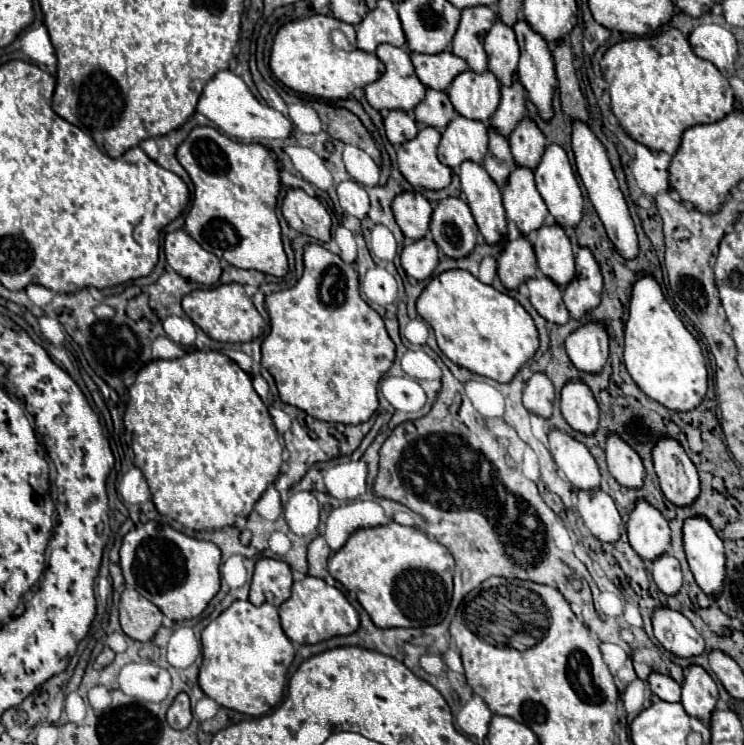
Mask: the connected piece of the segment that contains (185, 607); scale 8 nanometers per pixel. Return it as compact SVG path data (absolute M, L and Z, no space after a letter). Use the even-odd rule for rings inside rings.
M156 521L134 527L120 547L126 587L136 589L172 621L194 619L206 609L210 599L220 591L220 563L222 553L212 541L188 537Z

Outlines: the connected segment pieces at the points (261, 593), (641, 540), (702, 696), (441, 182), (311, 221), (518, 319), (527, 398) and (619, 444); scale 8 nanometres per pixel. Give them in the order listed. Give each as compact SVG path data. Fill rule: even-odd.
M264 557L258 559L256 563L247 601L252 605L262 605L264 601L270 601L272 605L280 607L290 597L290 587L292 587L290 567L280 559Z
M638 501L626 525L632 549L652 563L670 549L670 527L658 509L646 501Z
M690 665L682 681L682 701L684 711L690 717L710 723L710 717L718 703L718 687L714 679L698 665Z
M422 127L414 139L398 147L398 169L412 187L438 191L450 185L452 169L438 161L438 143L440 133L432 127Z
M288 189L284 199L282 199L282 215L286 219L286 223L296 229L298 233L304 233L304 235L310 235L318 241L328 241L330 239L330 215L328 211L324 209L324 205L320 203L318 197L312 197L308 195L304 189Z
M454 269L434 277L428 283L428 287L422 291L416 307L418 307L418 315L432 325L440 351L452 363L468 369L474 375L482 375L498 383L510 383L514 375L520 371L520 367L538 351L538 331L526 309L506 293L500 293L494 287L480 283L468 271Z
M534 373L524 387L522 405L530 413L548 419L552 415L552 403L554 403L552 381L544 373Z
M608 439L606 443L606 461L610 475L628 489L640 489L644 483L644 465L640 463L640 457L628 447L622 439Z

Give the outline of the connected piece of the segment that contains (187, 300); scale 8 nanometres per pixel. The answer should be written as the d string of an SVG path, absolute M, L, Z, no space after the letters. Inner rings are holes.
M238 283L216 285L208 289L196 289L182 299L184 313L196 323L208 337L224 343L246 343L262 335L264 319L256 311L252 299L244 293L244 287Z

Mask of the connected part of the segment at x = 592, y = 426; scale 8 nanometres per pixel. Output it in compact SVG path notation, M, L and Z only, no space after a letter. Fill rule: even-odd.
M578 379L568 381L562 389L560 409L566 419L566 423L582 433L592 437L598 427L598 403L592 395L592 391Z

